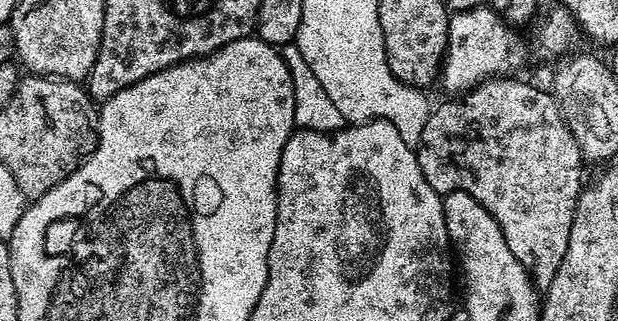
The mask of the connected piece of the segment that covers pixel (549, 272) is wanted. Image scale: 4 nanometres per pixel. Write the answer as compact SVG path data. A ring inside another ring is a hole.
M517 76L487 78L464 91L460 96L450 98L453 98L450 102L443 103L438 110L436 107L430 113L427 124L423 128L421 143L415 147L419 168L423 172L427 184L431 184L431 188L435 188L438 194L444 196L456 190L462 190L475 200L479 200L479 204L483 204L483 208L487 208L487 212L499 224L499 228L507 240L507 248L511 248L511 252L515 252L515 256L521 261L523 268L529 273L529 277L533 279L533 285L537 287L538 291L544 292L548 290L551 280L555 280L555 272L559 272L559 264L563 264L563 256L567 256L567 240L571 236L573 213L577 211L577 197L583 189L583 181L581 182L583 159L579 144L575 140L571 128L567 128L552 93L548 89L540 90L539 87L532 86L529 82L520 82Z

